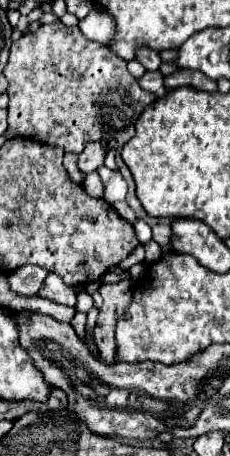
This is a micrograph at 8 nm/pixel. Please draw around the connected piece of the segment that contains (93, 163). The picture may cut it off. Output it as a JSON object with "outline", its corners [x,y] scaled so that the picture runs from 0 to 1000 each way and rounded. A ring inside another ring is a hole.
{"outline":[[[426,311],[374,316],[365,333],[357,333],[348,346],[339,346],[339,373],[365,377],[365,382],[409,377],[426,364],[452,360],[452,342],[461,342],[461,338],[452,338],[452,325],[443,325]]]}

